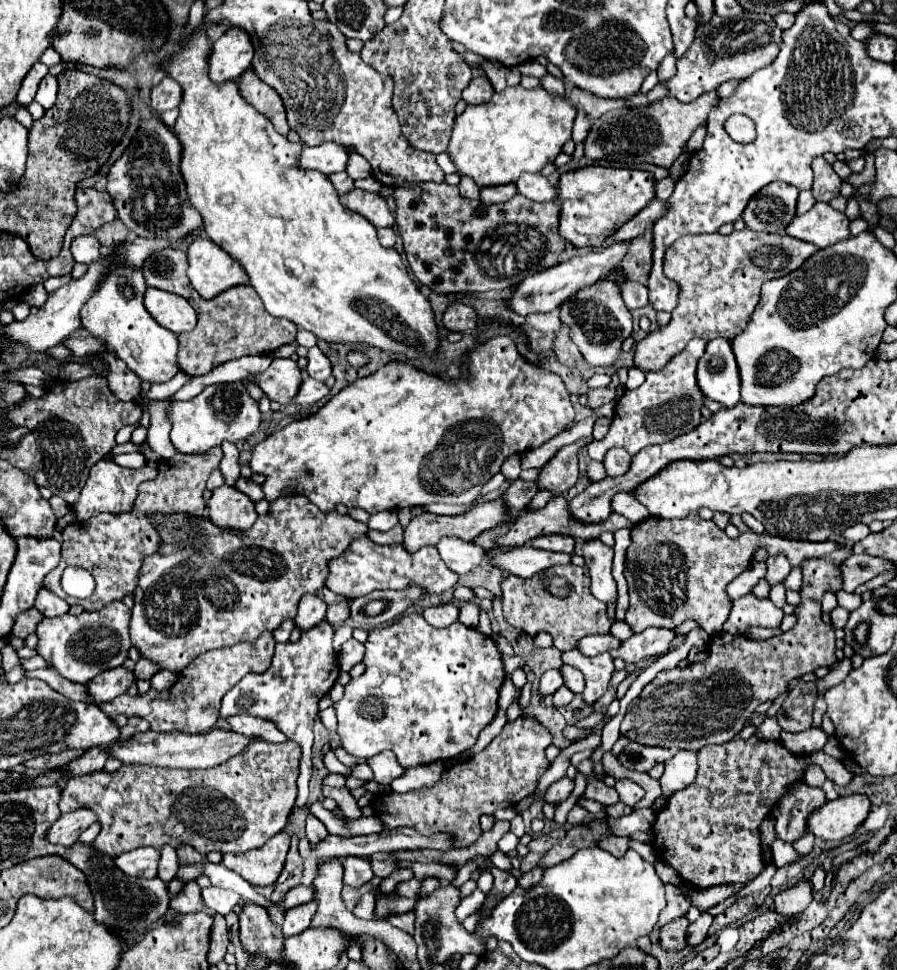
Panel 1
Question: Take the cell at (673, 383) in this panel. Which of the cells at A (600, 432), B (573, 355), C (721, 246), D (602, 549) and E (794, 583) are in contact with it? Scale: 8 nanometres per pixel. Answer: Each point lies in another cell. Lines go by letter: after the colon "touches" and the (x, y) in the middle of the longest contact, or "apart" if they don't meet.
A: touches (606, 432)
B: apart
C: touches (678, 353)
D: apart
E: apart

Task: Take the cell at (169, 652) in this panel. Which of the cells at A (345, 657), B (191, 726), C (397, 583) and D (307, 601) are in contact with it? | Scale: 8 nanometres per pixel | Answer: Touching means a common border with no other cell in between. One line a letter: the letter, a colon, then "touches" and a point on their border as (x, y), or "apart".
A: apart
B: touches (223, 647)
C: touches (338, 556)
D: touches (300, 599)

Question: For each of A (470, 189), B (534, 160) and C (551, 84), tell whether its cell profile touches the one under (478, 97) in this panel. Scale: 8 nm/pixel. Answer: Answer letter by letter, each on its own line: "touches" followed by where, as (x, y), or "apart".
A: apart
B: touches (482, 103)
C: apart

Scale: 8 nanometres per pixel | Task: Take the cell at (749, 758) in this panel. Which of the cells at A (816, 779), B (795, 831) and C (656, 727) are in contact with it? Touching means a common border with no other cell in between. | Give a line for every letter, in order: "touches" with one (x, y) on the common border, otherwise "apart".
A: touches (819, 768)
B: touches (785, 793)
C: touches (716, 744)

